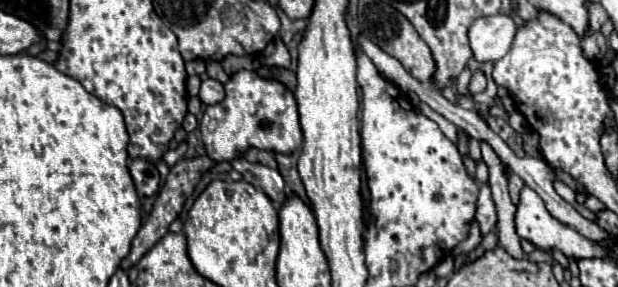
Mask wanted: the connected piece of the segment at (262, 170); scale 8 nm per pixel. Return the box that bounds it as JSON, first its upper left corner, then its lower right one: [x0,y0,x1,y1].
[232,157,288,205]

